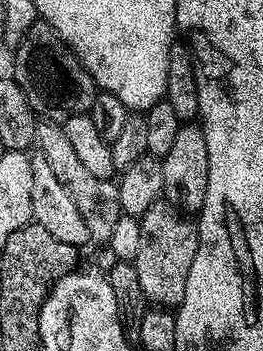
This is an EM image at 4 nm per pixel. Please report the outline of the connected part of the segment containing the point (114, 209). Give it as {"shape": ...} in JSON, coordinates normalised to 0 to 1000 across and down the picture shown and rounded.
{"shape":[[[198,342],[144,345],[133,416],[163,444],[163,456],[179,456],[194,490],[209,490],[213,507],[247,527],[255,547],[285,570],[316,627],[331,635],[342,681],[357,692],[365,687],[384,689],[384,695],[411,692],[422,658],[464,613],[441,516],[380,507],[338,487],[327,470],[300,456],[300,442],[285,433],[285,419],[270,413],[270,399],[255,399],[243,356]]]}

